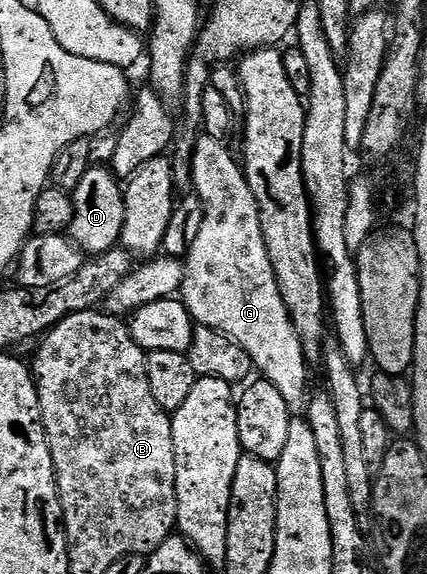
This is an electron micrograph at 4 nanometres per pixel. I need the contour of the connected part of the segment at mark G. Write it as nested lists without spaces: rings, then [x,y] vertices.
[[[200,135],[197,136],[196,147],[192,150],[191,188],[204,205],[204,218],[202,227],[198,230],[198,237],[194,239],[194,245],[190,247],[184,261],[184,282],[180,287],[179,296],[197,326],[216,329],[228,337],[233,337],[250,355],[259,376],[278,387],[289,409],[300,411],[305,408],[306,398],[310,393],[307,369],[309,366],[306,364],[304,348],[278,291],[274,267],[270,263],[270,255],[266,251],[262,235],[262,223],[254,191],[250,191],[250,183],[241,162],[232,158],[232,153],[226,146],[224,141]]]

